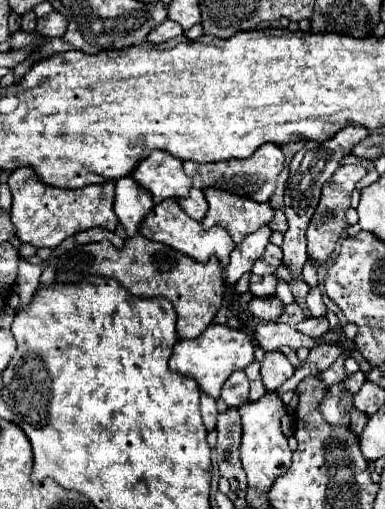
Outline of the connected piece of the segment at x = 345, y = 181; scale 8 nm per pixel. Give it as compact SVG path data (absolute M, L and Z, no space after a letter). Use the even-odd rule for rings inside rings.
M340 166L334 176L324 184L322 188L322 196L320 196L320 202L318 202L318 208L310 220L310 226L306 230L306 240L308 240L308 256L310 260L316 262L316 266L324 268L326 260L330 258L340 234L344 232L344 228L348 226L344 214L350 206L350 194L354 192L356 184L360 182L360 178L366 174L366 170L362 166Z

